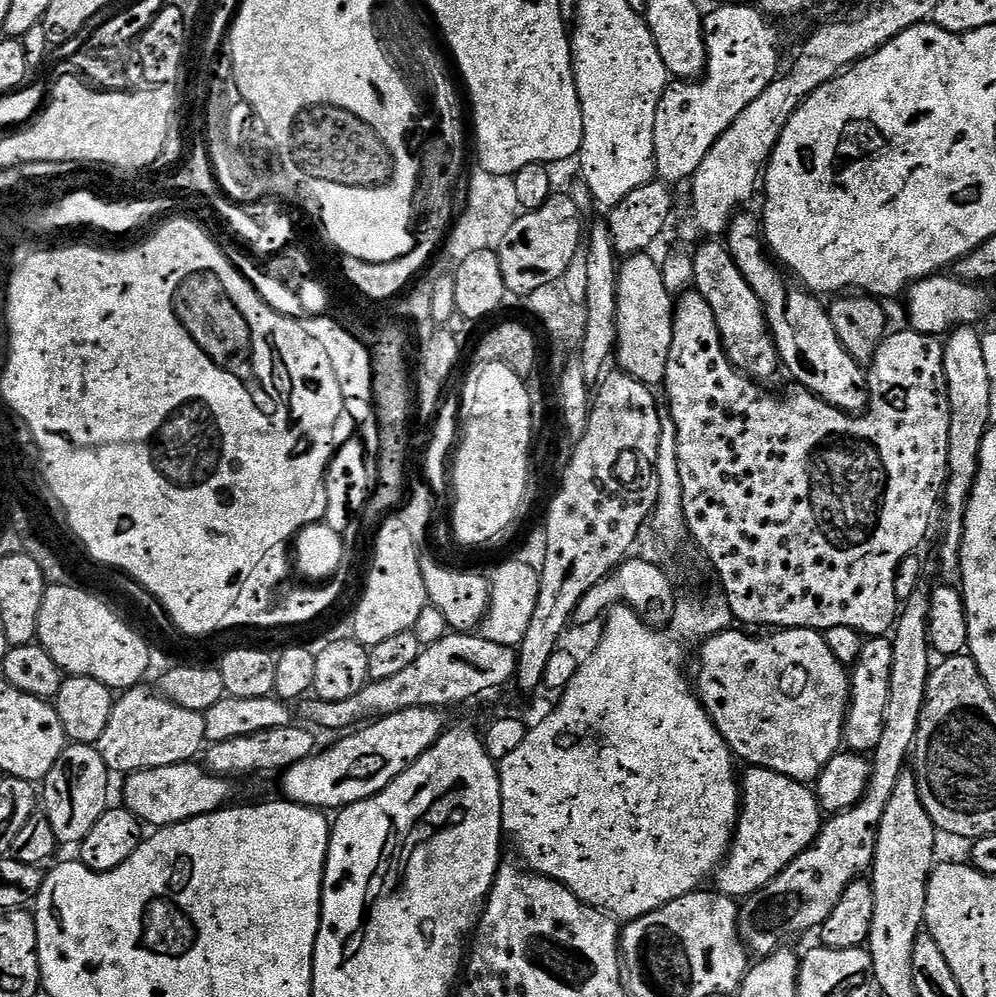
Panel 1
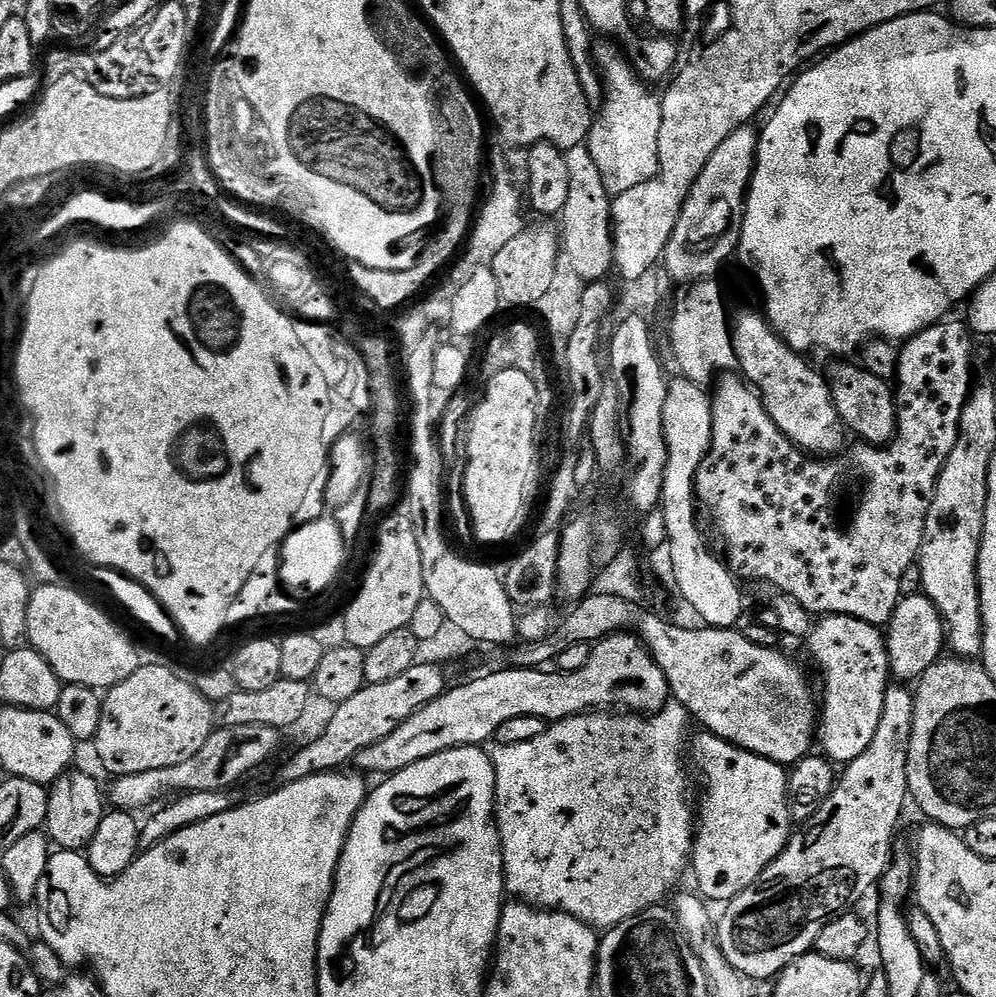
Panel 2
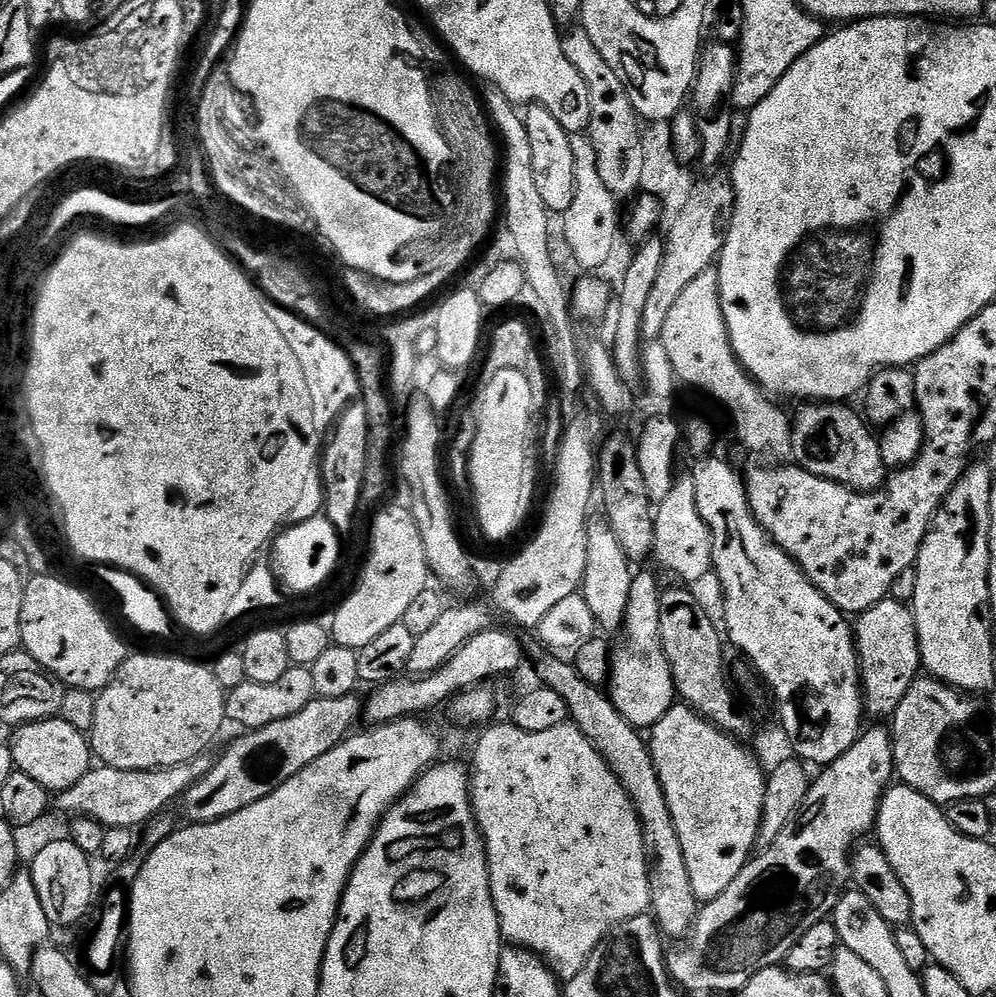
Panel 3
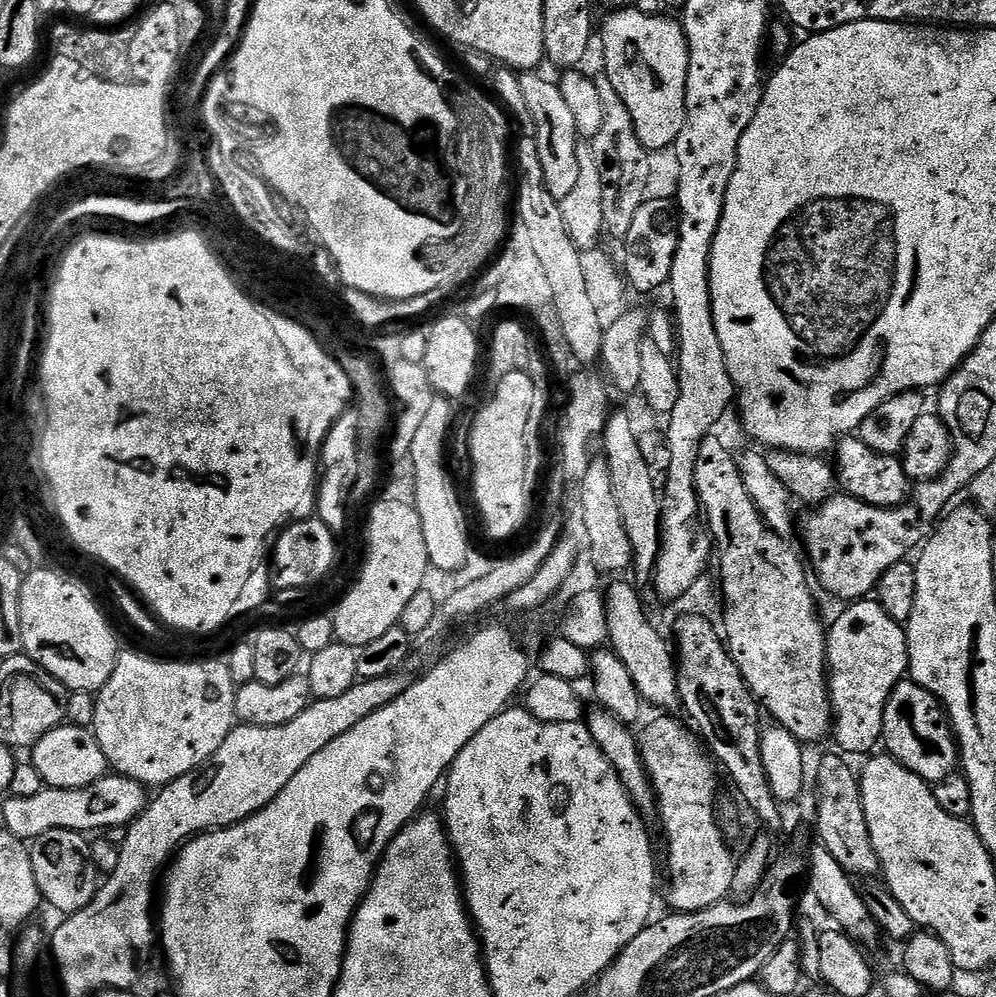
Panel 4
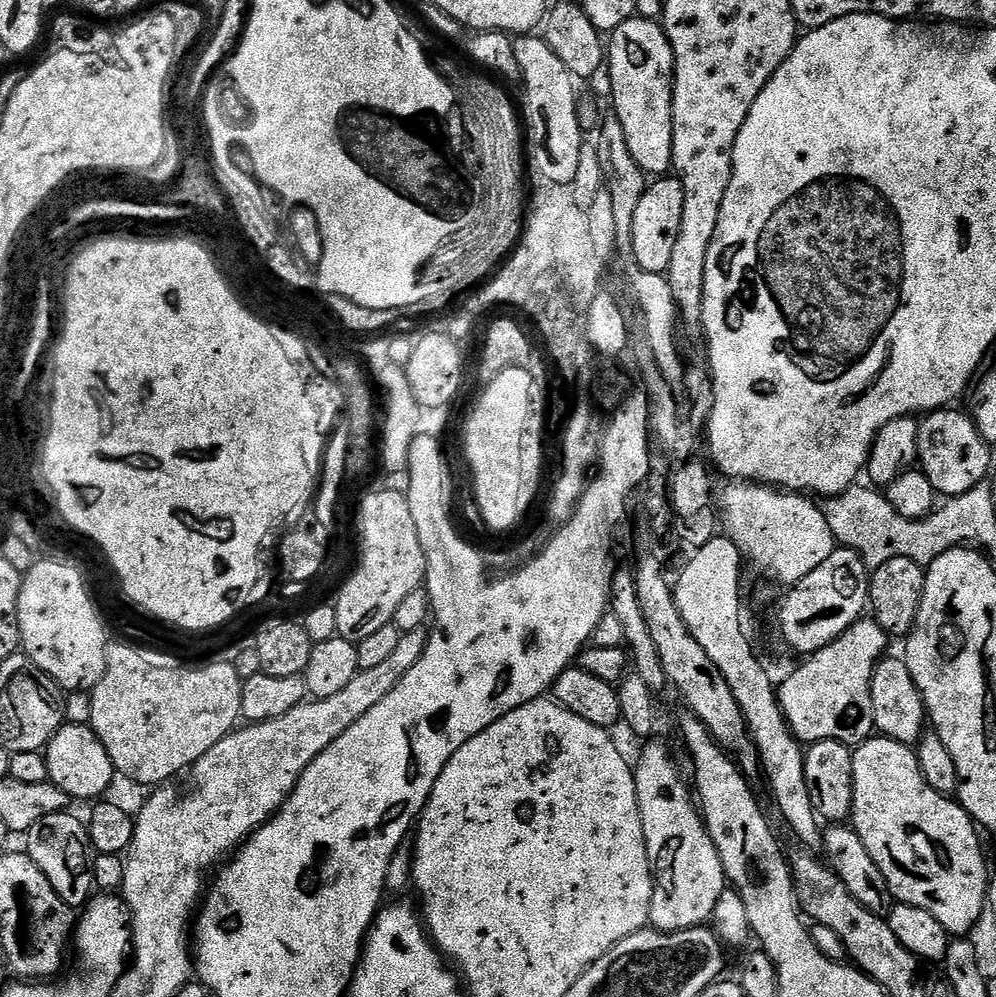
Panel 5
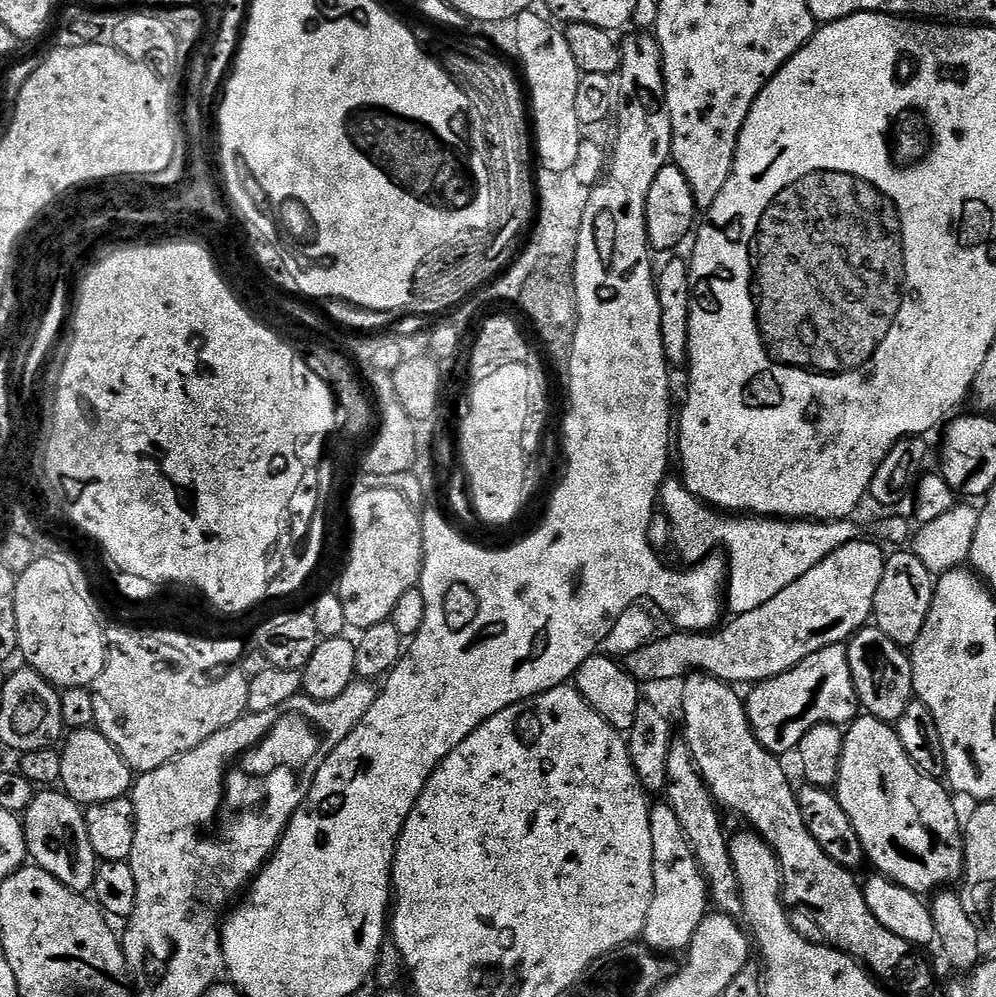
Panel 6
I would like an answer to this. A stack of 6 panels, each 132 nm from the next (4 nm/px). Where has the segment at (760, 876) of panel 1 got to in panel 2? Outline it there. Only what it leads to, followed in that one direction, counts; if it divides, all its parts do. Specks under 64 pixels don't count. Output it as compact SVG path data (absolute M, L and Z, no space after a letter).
M700 730L697 733L696 737L691 737L690 752L692 748L692 760L700 771L704 793L700 796L700 804L698 800L698 815L694 820L690 872L696 875L695 887L705 901L727 902L755 884L762 870L766 870L766 866L770 866L770 862L782 854L793 834L794 817L788 806L788 772L785 765L735 748L713 732Z

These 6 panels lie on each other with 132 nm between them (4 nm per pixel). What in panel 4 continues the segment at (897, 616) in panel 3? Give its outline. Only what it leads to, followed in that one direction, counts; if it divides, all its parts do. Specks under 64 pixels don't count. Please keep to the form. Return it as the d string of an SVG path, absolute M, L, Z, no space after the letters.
M865 598L849 603L848 608L827 629L828 638L828 690L834 713L834 737L840 743L839 751L871 753L875 744L881 743L884 734L886 702L900 681L909 675L908 633L905 625L894 622L879 600Z

